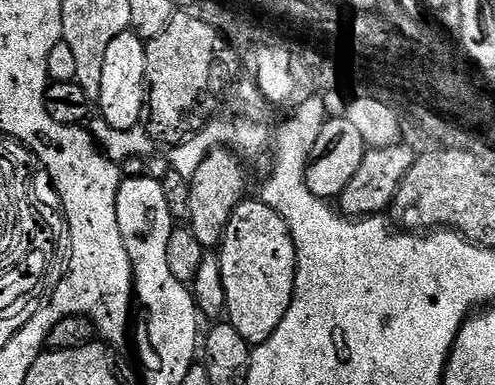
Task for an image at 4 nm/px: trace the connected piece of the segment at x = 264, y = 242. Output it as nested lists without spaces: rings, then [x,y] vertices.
[[[244,198],[233,217],[229,217],[217,254],[224,282],[226,318],[247,343],[258,345],[269,341],[293,301],[297,253],[289,225],[269,204]]]

